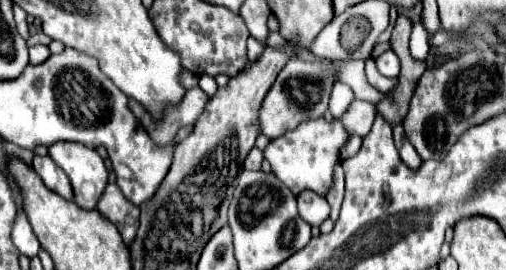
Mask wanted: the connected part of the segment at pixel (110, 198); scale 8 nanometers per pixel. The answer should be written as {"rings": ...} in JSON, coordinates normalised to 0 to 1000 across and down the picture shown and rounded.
{"rings":[[[231,681],[211,689],[200,748],[192,756],[192,785],[219,830],[227,830],[243,874],[247,911],[259,911],[275,844],[275,770],[239,719]]]}

